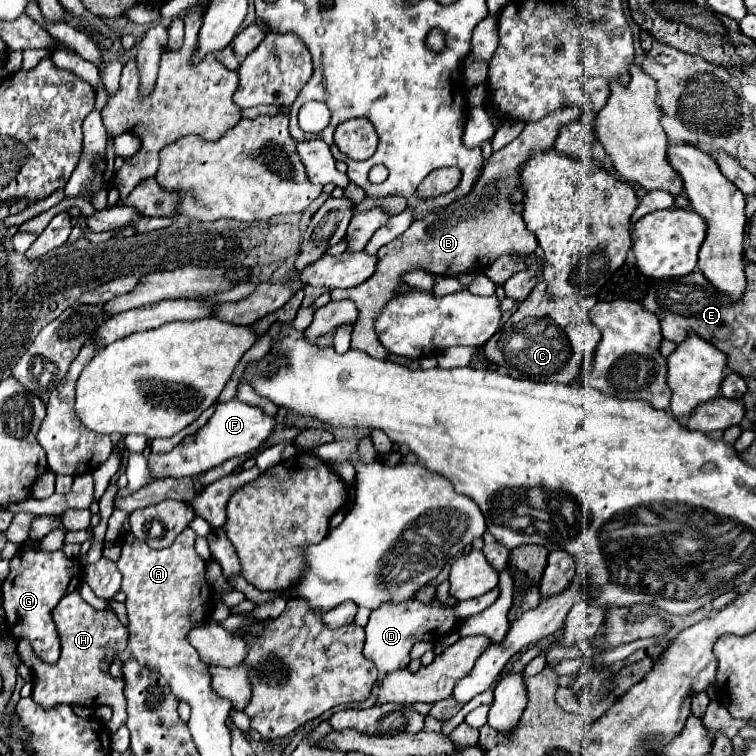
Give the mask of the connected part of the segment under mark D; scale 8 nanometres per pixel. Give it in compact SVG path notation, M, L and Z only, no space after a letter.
M492 589L480 597L468 599L468 601L458 601L456 607L446 607L442 601L434 599L430 605L420 603L418 599L406 601L406 603L398 603L398 605L388 605L384 603L380 609L372 611L370 621L366 625L366 645L364 645L364 655L374 661L374 665L378 667L380 675L386 675L390 671L396 669L406 669L410 663L410 649L414 643L418 641L438 641L446 635L446 627L448 629L456 629L456 625L464 619L468 619L470 615L476 615L480 611L484 611L486 607L490 607L500 595L500 589Z

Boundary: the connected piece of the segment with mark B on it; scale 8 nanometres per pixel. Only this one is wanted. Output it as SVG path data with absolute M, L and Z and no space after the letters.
M560 107L560 111L554 111L552 115L546 115L544 119L536 123L528 123L524 131L508 143L504 149L494 153L494 161L490 161L490 169L484 169L478 177L474 189L462 197L450 203L444 211L430 213L428 217L414 221L400 237L390 241L388 245L382 245L378 249L378 263L374 275L354 289L334 289L332 299L350 299L356 303L360 315L354 325L352 333L352 349L360 349L376 359L386 359L388 351L380 345L374 321L376 315L382 311L382 307L396 295L394 289L402 285L400 277L404 271L420 269L424 267L432 275L460 275L464 271L482 271L486 269L494 259L506 253L518 253L528 255L534 253L538 247L538 241L532 231L526 229L522 215L512 211L510 193L520 189L520 165L532 157L536 151L544 151L554 147L558 129L564 123L570 123L578 119L582 113L580 107Z

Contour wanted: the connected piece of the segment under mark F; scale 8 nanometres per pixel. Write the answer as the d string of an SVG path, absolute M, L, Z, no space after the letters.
M230 399L226 403L218 403L214 415L208 419L204 427L200 427L194 435L186 437L180 445L176 445L168 453L150 453L148 455L148 467L152 479L166 479L166 477L196 477L226 459L246 455L254 451L260 443L266 441L266 437L274 429L274 417L264 415L260 409L246 405L238 399Z

